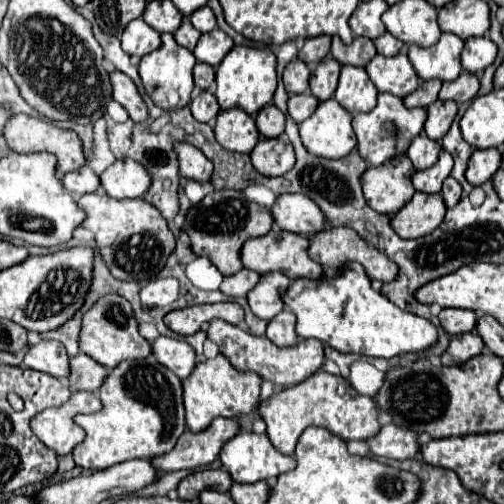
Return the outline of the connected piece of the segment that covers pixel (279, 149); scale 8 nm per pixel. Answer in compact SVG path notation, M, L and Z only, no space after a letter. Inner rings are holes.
M282 137L260 139L258 145L252 149L250 159L254 169L260 175L268 175L268 177L288 173L294 167L292 163L296 161L292 145Z

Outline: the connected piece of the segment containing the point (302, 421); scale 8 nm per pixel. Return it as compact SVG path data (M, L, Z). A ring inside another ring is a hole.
M318 371L314 373L314 377L308 377L300 385L294 385L270 397L266 403L260 403L258 411L268 425L266 433L272 445L284 455L294 453L298 437L310 425L326 427L338 437L342 437L344 441L366 441L380 431L378 407L374 399L368 395L356 393L354 387L344 377L330 375L326 371Z

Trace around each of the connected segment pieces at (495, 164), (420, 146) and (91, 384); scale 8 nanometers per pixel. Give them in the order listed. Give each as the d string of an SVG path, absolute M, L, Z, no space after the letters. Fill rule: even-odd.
M484 149L484 151L474 151L466 169L466 181L472 187L478 187L482 183L486 183L488 179L492 179L492 175L498 171L502 159L498 149Z
M420 133L418 137L414 137L410 141L410 147L406 151L406 155L410 157L410 161L414 163L414 167L420 169L428 169L428 165L434 165L434 159L438 159L438 143L430 141L424 133Z
M80 353L80 355L70 359L68 383L70 383L72 389L78 389L78 391L98 391L106 377L108 377L108 371L102 369L102 365L96 363L86 353Z

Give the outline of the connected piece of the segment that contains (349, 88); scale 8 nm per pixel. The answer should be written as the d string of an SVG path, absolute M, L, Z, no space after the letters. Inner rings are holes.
M344 65L338 81L338 89L334 93L334 99L350 113L370 111L376 105L378 89L370 81L366 69Z

